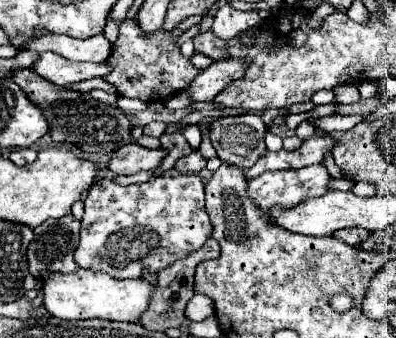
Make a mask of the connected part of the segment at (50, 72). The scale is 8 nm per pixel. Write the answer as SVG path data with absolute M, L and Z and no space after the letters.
M44 52L32 68L40 76L44 76L46 80L50 80L54 84L60 84L60 86L100 78L100 76L106 76L108 72L112 72L112 68L106 62L102 62L102 64L72 62L72 60L66 60L58 54L54 54L54 52Z

